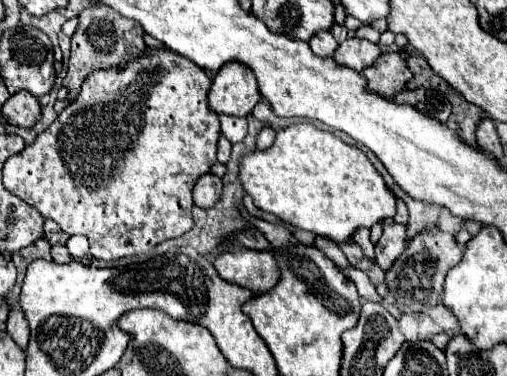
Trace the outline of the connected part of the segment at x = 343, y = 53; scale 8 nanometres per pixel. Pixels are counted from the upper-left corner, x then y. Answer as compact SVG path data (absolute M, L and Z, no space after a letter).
M351 37L347 41L343 41L335 53L335 61L355 69L355 71L363 71L365 67L373 65L373 61L381 55L379 43L371 43L367 39L359 39L359 37Z

